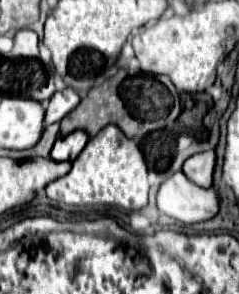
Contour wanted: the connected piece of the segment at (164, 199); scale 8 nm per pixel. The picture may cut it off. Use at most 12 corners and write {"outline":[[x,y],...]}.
{"outline":[[176,172],[160,186],[164,216],[196,224],[216,216],[218,194]]}

